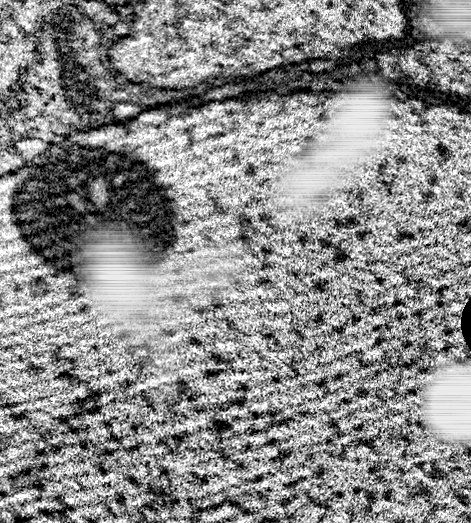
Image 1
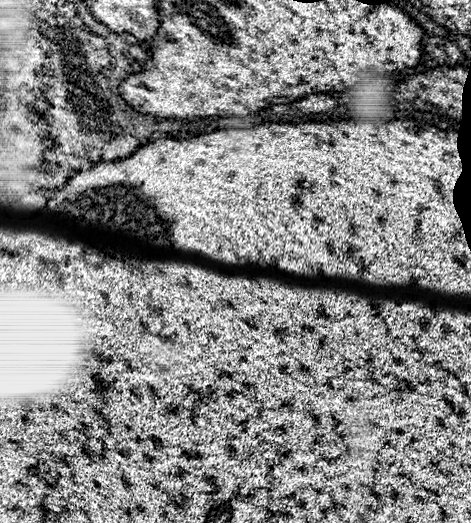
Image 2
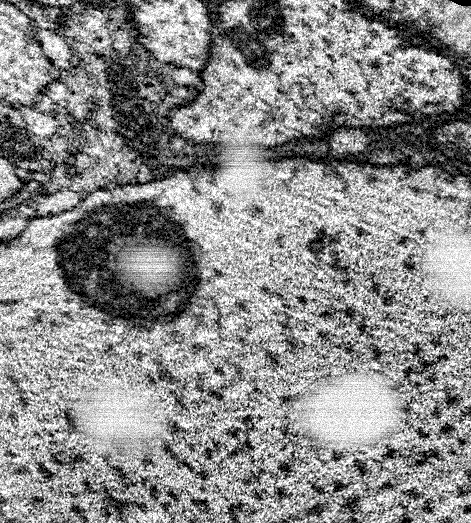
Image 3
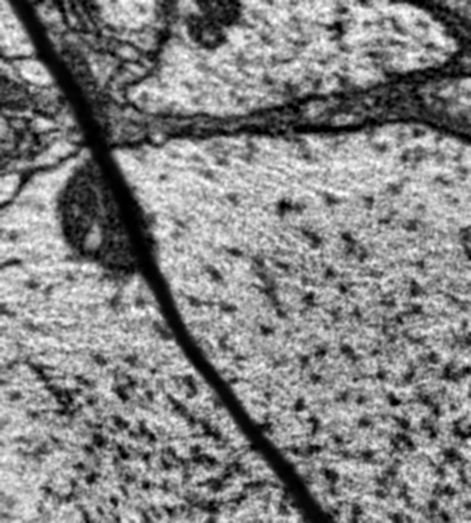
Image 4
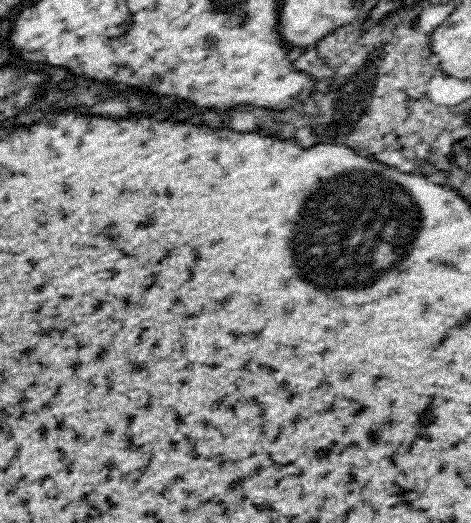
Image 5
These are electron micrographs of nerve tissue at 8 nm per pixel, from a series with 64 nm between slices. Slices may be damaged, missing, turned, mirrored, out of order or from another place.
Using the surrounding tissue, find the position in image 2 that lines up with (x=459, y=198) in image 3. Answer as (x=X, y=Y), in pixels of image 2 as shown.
(x=427, y=151)

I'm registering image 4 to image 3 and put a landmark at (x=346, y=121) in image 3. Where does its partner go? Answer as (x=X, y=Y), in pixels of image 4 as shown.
(x=308, y=87)

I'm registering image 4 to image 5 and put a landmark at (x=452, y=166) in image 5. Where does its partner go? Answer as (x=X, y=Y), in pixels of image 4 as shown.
(x=42, y=151)

